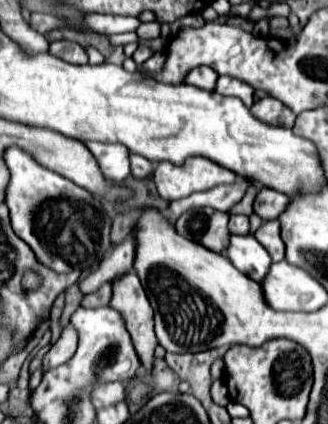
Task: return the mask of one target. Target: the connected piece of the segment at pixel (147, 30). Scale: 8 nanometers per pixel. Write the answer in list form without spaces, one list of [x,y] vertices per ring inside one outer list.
[[[145,22],[145,24],[141,24],[139,28],[137,28],[137,34],[141,36],[141,38],[157,38],[159,36],[159,22]]]

